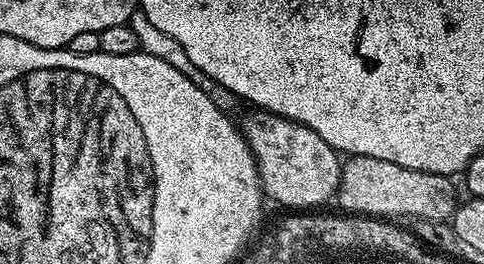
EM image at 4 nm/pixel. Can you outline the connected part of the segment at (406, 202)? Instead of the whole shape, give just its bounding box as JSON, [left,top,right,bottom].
[336,154,460,222]

